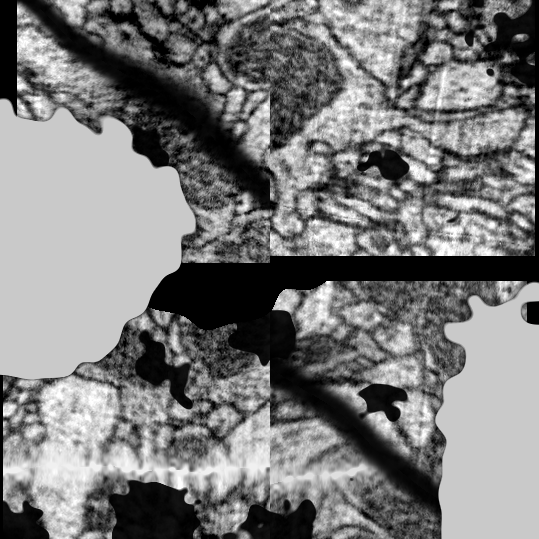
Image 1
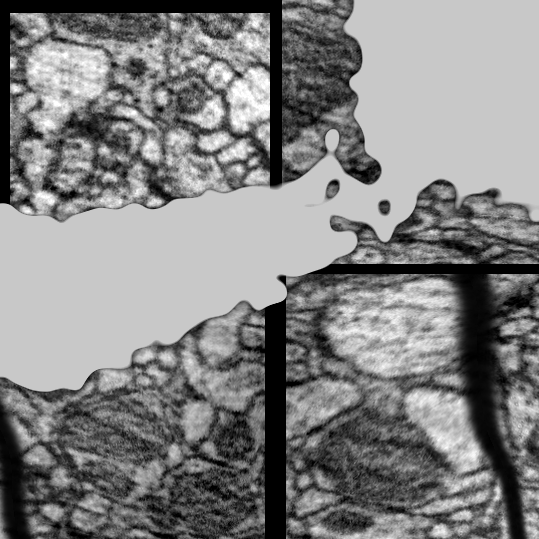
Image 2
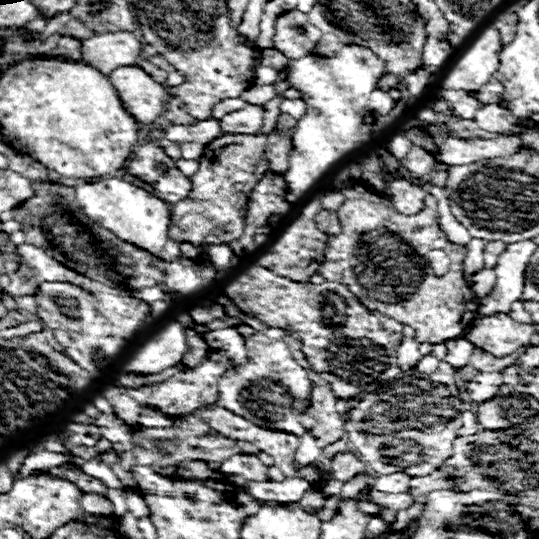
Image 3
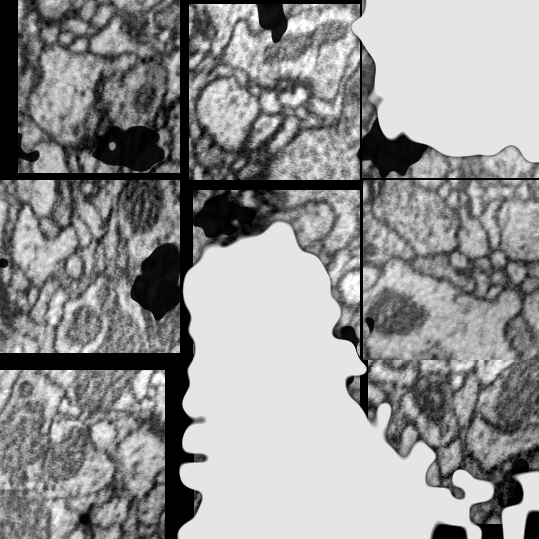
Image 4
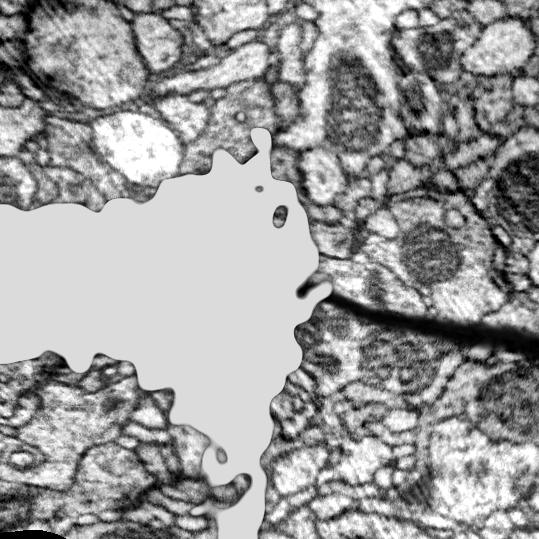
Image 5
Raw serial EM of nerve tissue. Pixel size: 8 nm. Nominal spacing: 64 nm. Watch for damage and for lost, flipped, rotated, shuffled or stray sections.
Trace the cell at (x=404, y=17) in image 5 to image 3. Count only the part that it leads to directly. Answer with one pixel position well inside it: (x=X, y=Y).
(x=381, y=103)

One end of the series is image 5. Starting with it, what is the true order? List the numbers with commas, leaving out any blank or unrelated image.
5, 4, 3, 1, 2

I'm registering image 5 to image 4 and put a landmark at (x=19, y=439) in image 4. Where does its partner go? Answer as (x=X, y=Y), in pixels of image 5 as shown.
(x=519, y=395)

